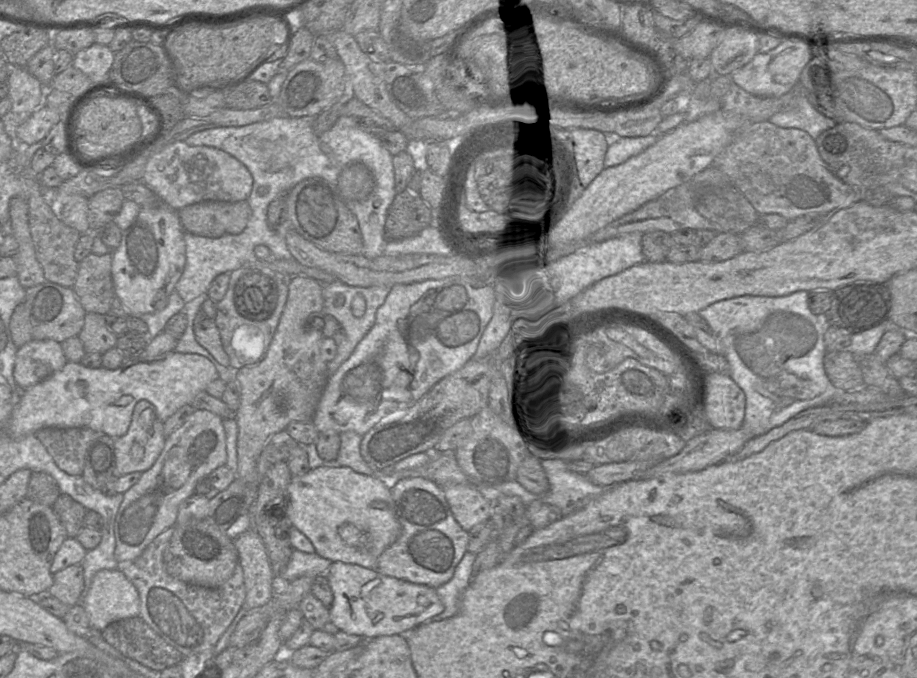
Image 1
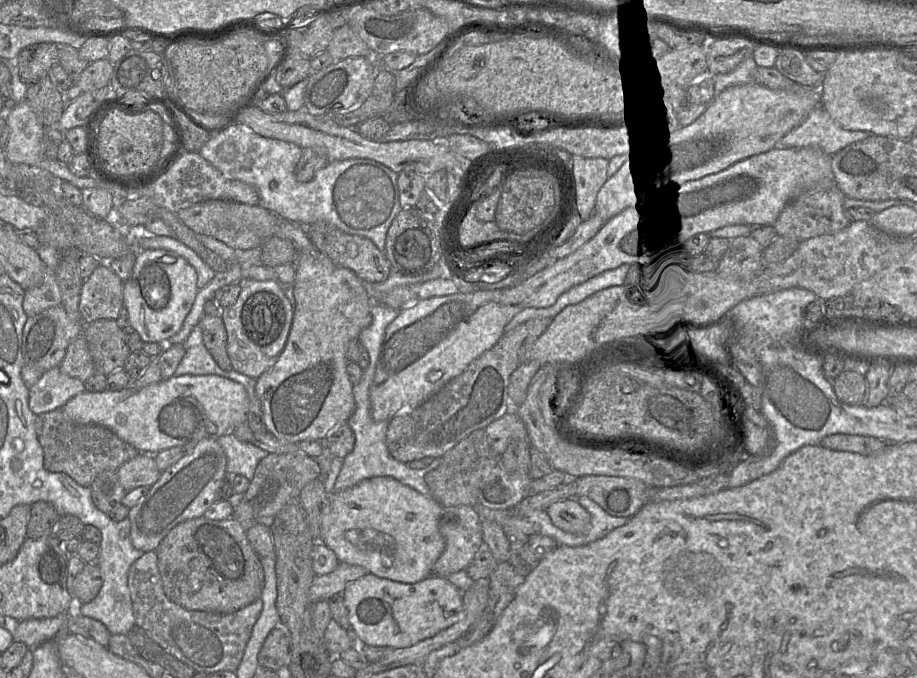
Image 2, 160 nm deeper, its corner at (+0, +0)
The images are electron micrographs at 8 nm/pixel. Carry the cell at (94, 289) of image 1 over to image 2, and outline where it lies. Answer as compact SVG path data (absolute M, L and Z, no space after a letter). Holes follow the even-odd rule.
M100 264L82 285L79 309L84 324L86 325L99 319L116 320L123 307L122 280L107 265Z

